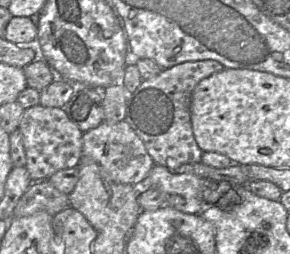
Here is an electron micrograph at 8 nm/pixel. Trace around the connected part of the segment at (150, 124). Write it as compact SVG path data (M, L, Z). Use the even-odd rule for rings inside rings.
M211 59L184 62L143 80L130 95L125 120L143 141L155 165L171 168L201 162L203 151L194 138L191 124L192 94L201 80L223 69L220 62Z

